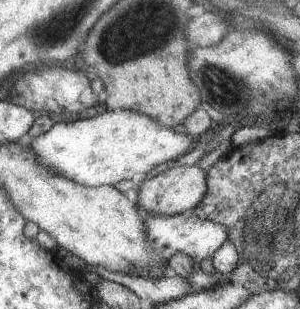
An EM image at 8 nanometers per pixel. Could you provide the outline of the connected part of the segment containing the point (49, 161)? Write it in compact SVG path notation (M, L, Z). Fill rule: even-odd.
M106 110L93 118L55 123L30 143L39 166L62 174L79 184L100 187L116 185L122 179L138 180L166 161L190 153L198 139L182 128L169 128L149 115L132 110Z

